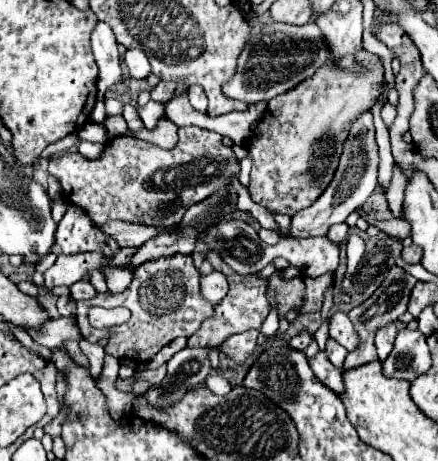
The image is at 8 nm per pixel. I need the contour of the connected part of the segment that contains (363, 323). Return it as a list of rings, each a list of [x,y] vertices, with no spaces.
[[[392,267],[392,269],[388,271],[388,277],[384,279],[384,283],[376,289],[376,293],[374,293],[368,301],[364,301],[362,305],[354,307],[354,309],[348,313],[350,321],[354,323],[356,331],[360,333],[360,341],[362,341],[362,343],[360,343],[360,347],[358,347],[356,351],[352,351],[352,353],[346,355],[346,361],[344,361],[342,371],[356,369],[356,367],[360,367],[360,365],[378,361],[376,349],[374,349],[374,335],[376,335],[378,329],[382,329],[384,325],[388,325],[388,323],[392,323],[392,321],[396,321],[402,313],[406,313],[408,299],[410,299],[408,295],[410,295],[410,291],[412,291],[414,285],[416,285],[416,279],[414,279],[412,275],[408,275],[408,273],[406,273],[404,269],[400,269],[400,267]]]

